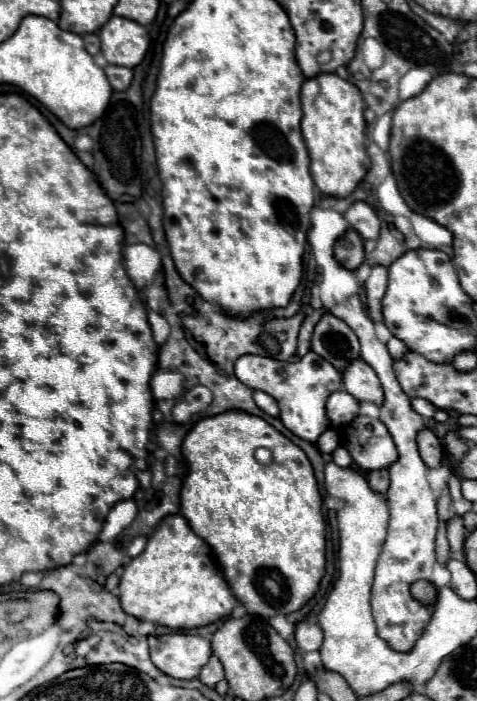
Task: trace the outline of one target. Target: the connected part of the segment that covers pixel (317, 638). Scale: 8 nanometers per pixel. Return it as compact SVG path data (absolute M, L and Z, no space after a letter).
M305 620L295 626L295 640L297 640L297 648L301 652L313 652L313 650L321 648L323 632L321 632L319 624Z

